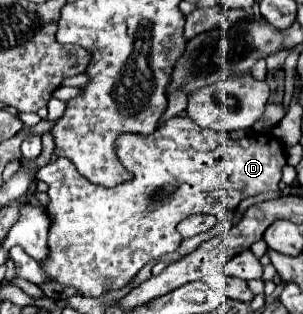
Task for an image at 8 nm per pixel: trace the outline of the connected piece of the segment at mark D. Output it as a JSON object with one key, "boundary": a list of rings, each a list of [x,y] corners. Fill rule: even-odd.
{"boundary":[[[177,116],[159,126],[153,134],[119,134],[115,142],[115,154],[123,162],[125,170],[133,174],[131,180],[121,182],[113,188],[97,186],[83,178],[73,162],[67,158],[57,158],[43,166],[37,176],[49,178],[49,238],[47,248],[49,254],[41,260],[41,268],[49,276],[49,280],[59,286],[73,288],[81,296],[103,296],[109,292],[107,282],[115,286],[125,286],[147,262],[157,260],[159,256],[173,252],[181,244],[181,236],[173,226],[173,218],[165,218],[165,226],[161,226],[161,218],[153,218],[153,214],[211,214],[217,216],[235,210],[237,204],[249,196],[261,192],[277,192],[277,184],[281,180],[281,168],[285,166],[285,148],[271,134],[245,136],[241,140],[231,140],[219,132],[199,128],[187,116]]]}

